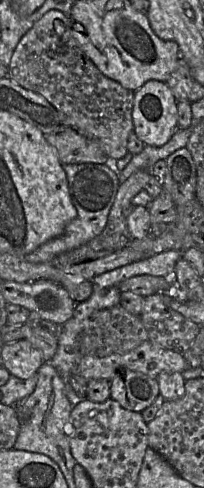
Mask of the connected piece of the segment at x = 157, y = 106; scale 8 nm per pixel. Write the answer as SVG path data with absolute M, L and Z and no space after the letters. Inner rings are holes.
M150 80L134 92L134 133L145 144L165 145L178 129L177 100L169 86Z

